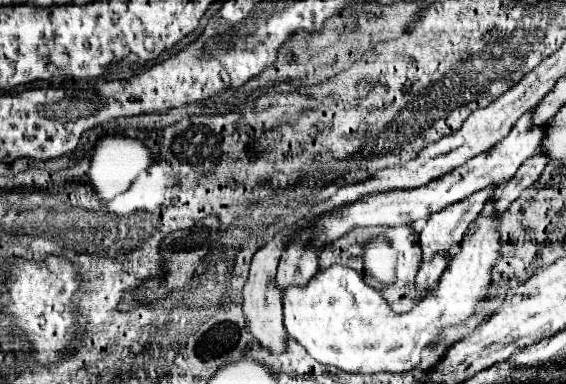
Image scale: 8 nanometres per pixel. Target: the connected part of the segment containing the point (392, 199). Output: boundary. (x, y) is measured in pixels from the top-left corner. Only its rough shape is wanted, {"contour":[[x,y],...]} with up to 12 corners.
{"contour":[[531,113],[487,153],[403,193],[377,193],[319,217],[327,241],[397,227],[507,183],[535,155]]}

